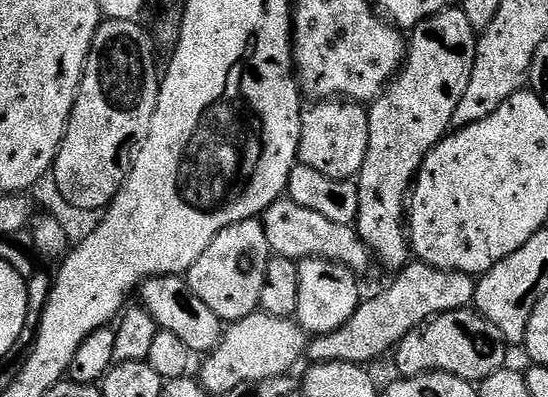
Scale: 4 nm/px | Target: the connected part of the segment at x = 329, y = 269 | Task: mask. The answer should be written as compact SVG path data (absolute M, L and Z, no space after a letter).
M303 259L297 263L297 272L299 273L299 305L295 322L310 336L338 331L363 301L361 287L357 284L358 272L341 263L326 259Z

